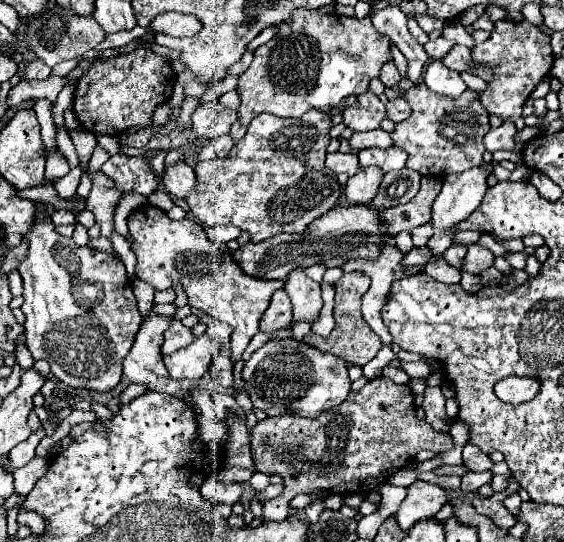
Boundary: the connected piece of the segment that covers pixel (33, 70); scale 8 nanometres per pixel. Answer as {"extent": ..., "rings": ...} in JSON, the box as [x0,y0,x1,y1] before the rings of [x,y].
{"extent":[23,59,51,81],"rings":[[[41,59],[31,61],[25,67],[25,71],[23,71],[23,79],[27,79],[27,81],[31,81],[31,79],[45,79],[49,75],[51,75],[51,67],[47,67]]]}

